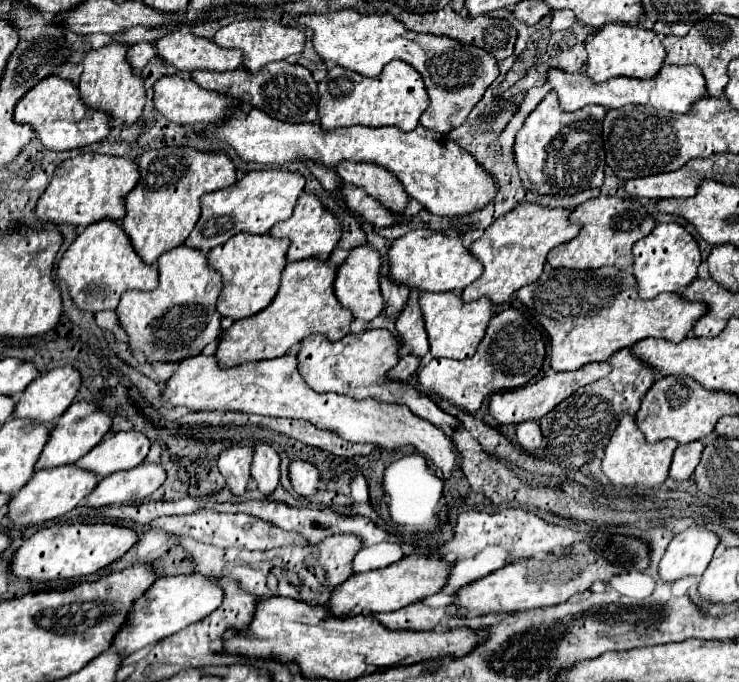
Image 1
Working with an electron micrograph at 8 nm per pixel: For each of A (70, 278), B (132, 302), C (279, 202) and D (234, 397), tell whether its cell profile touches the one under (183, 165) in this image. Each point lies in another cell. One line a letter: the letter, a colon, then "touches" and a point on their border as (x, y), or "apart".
A: touches (134, 247)
B: touches (167, 251)
C: touches (200, 205)
D: apart

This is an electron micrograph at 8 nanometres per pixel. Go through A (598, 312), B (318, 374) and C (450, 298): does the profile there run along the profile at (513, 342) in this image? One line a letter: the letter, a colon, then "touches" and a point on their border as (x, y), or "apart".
A: touches (539, 327)
B: touches (423, 390)
C: touches (475, 350)

